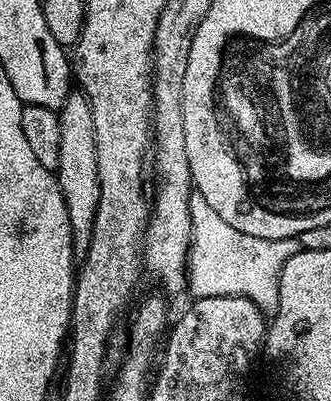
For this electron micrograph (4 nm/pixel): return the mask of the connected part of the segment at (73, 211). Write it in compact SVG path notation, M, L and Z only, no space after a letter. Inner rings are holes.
M71 93L67 95L64 105L57 110L60 125L59 161L56 168L58 188L66 202L68 211L68 225L72 229L74 254L81 257L86 254L88 241L92 239L92 225L96 221L96 205L100 201L100 173L96 169L96 137L92 125L92 109L88 105L85 95Z

